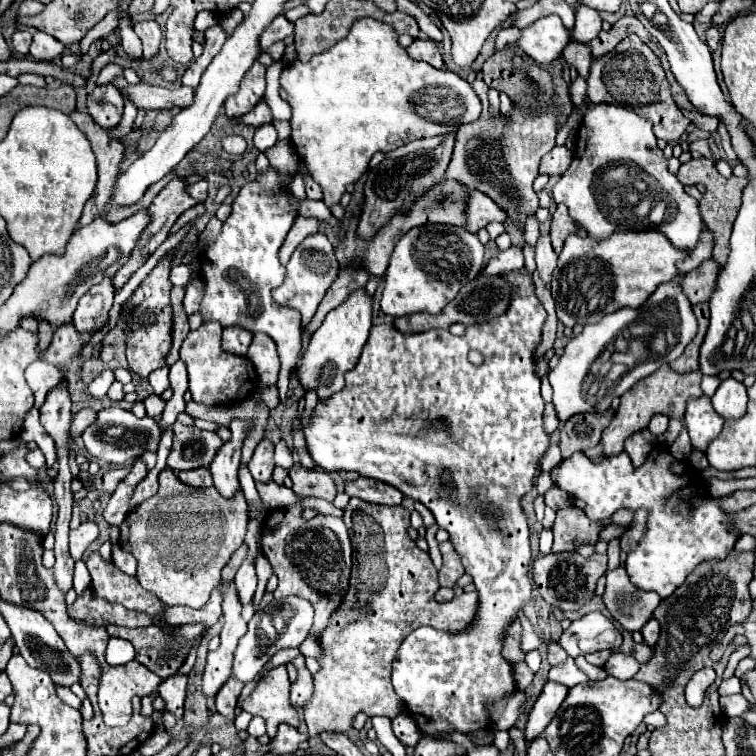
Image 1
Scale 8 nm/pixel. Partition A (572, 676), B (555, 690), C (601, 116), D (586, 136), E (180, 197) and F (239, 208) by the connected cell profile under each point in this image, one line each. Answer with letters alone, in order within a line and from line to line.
A
B
C D
E
F

